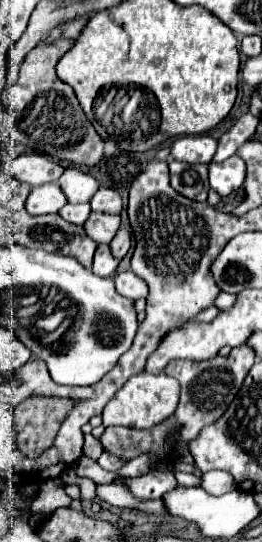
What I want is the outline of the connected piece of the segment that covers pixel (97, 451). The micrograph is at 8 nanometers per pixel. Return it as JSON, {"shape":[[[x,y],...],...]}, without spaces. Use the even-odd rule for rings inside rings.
{"shape":[[[86,434],[84,436],[83,455],[97,460],[103,451],[99,439],[95,438],[92,434]]]}

